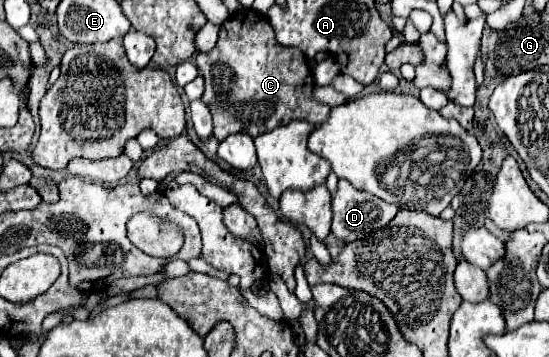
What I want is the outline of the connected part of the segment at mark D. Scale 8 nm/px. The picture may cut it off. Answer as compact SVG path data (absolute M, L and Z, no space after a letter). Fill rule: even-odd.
M339 179L339 189L331 201L333 205L333 225L331 225L331 233L341 241L341 243L351 243L357 239L365 239L371 233L375 233L377 229L385 227L399 211L397 205L391 205L367 191L359 191L353 185L349 185L349 181ZM349 195L349 197L345 197Z

